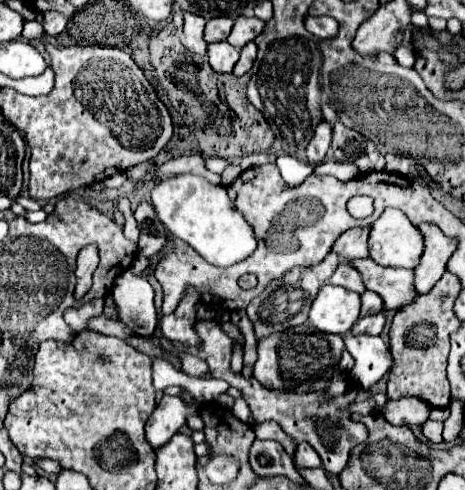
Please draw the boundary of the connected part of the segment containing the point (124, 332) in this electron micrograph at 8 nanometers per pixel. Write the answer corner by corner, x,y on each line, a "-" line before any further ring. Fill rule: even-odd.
100,315
100,317
90,319
88,329
90,329
90,331
94,331
94,333
114,335
114,337
122,337
122,339
126,339
126,337
132,333
132,329
130,329
130,327
126,329
126,325
122,325
118,319
116,319
116,321
112,321
112,319
108,319
106,315

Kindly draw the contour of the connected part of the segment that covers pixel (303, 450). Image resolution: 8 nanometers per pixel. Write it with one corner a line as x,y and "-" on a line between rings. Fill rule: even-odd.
302,441
296,449
296,463
302,467
320,467
322,459
318,459
318,453
306,441

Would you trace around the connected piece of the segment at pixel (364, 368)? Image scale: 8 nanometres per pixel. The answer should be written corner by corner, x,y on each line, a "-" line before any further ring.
350,333
344,337
344,343
356,361
350,375
362,389
370,389
390,371
394,359
382,337

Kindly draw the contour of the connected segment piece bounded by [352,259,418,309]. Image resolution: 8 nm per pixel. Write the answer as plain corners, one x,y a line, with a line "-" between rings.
356,259
352,265
362,273
366,289
384,299
384,309
400,309
418,297
414,291
414,271
382,267
372,259

